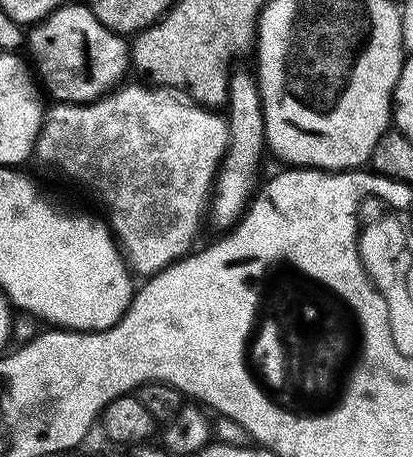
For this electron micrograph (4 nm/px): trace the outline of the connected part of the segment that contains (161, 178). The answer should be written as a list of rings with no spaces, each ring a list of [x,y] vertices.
[[[140,83],[144,85],[128,84],[121,84],[115,91],[105,93],[97,101],[86,101],[83,105],[53,104],[44,114],[44,122],[36,140],[34,157],[35,160],[40,160],[42,164],[57,169],[62,176],[69,177],[70,180],[77,181],[80,185],[85,185],[100,200],[101,207],[108,212],[106,224],[112,230],[112,235],[116,238],[124,254],[124,260],[128,262],[129,270],[136,275],[139,275],[139,273],[155,275],[160,270],[165,269],[167,265],[171,265],[173,261],[180,260],[193,248],[192,240],[195,239],[196,232],[200,229],[200,220],[205,220],[208,212],[212,186],[216,184],[216,173],[220,170],[220,160],[228,150],[228,123],[221,114],[220,117],[216,114],[219,112],[215,108],[198,105],[185,96],[183,92],[175,89],[153,87],[148,83]]]

